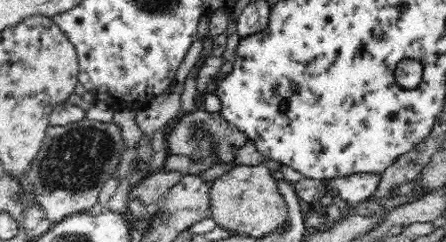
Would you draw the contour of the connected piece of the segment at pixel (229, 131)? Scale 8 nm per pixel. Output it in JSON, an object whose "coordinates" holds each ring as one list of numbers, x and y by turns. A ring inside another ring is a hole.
{"coordinates":[[203,106,194,112,183,114,166,129,166,140,169,142,168,154,187,155,191,159,204,159,215,154,216,163,226,163,233,166,235,152,249,141,248,137,228,123,227,119,218,111,214,114,207,112]]}

